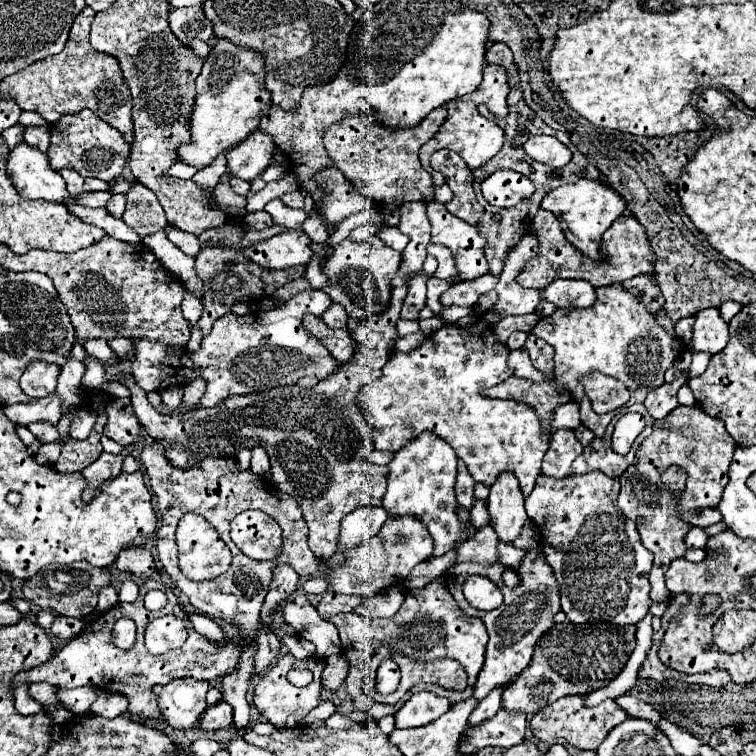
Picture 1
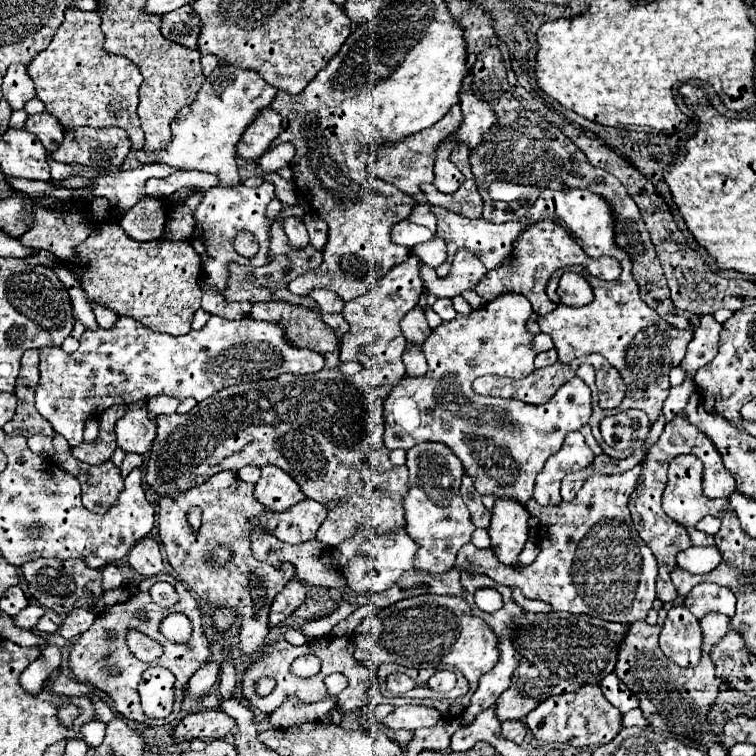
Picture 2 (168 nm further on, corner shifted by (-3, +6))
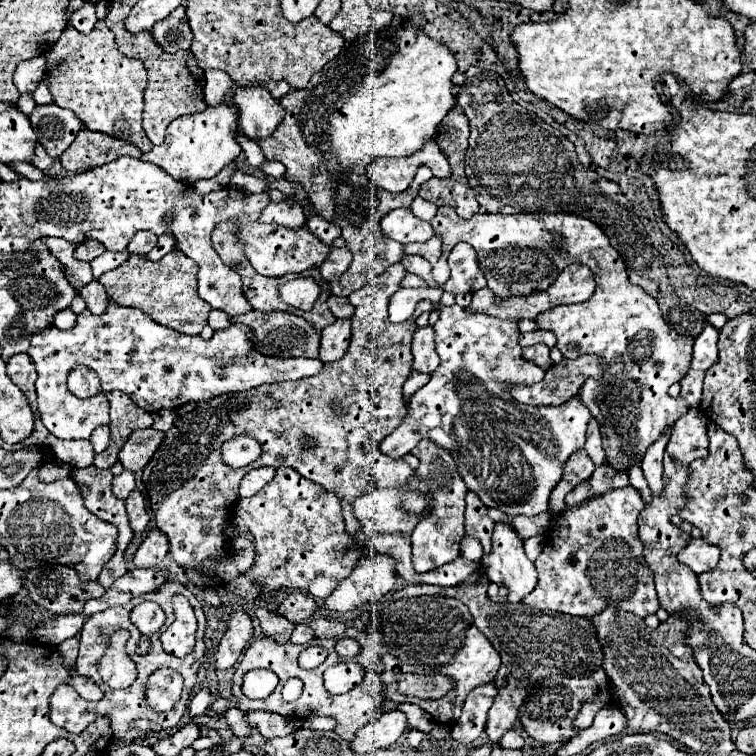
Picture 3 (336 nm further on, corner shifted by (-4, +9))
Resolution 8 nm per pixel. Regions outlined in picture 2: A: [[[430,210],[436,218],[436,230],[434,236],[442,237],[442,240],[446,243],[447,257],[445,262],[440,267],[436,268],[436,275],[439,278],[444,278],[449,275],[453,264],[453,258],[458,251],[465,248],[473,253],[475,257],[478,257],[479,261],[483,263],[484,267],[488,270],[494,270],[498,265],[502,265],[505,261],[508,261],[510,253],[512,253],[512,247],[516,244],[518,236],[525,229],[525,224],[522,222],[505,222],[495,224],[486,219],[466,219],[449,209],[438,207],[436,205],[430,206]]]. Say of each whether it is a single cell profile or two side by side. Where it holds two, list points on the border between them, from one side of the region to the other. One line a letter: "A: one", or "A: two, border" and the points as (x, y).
A: one

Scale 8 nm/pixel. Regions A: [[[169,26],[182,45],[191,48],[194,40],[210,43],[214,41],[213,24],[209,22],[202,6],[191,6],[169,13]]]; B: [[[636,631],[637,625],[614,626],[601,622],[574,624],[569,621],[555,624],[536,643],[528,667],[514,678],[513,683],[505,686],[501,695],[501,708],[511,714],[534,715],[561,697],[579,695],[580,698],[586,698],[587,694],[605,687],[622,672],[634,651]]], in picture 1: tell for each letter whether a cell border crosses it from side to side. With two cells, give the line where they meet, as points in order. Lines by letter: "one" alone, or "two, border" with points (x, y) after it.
A: one
B: one

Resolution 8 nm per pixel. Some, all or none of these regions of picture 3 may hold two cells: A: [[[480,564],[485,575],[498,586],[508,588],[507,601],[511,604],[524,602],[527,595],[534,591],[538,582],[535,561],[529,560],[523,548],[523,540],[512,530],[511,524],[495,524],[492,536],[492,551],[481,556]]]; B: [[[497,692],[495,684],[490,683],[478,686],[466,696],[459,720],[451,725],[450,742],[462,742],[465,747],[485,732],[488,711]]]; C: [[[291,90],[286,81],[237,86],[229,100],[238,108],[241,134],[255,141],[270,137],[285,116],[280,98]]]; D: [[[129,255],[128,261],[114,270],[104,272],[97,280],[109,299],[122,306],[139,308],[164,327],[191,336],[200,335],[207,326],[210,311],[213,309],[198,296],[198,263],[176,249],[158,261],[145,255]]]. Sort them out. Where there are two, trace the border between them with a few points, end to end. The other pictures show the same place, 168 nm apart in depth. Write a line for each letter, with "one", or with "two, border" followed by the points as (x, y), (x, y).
A: one
B: one
C: two, border (258, 85), (262, 85), (279, 100)
D: one

